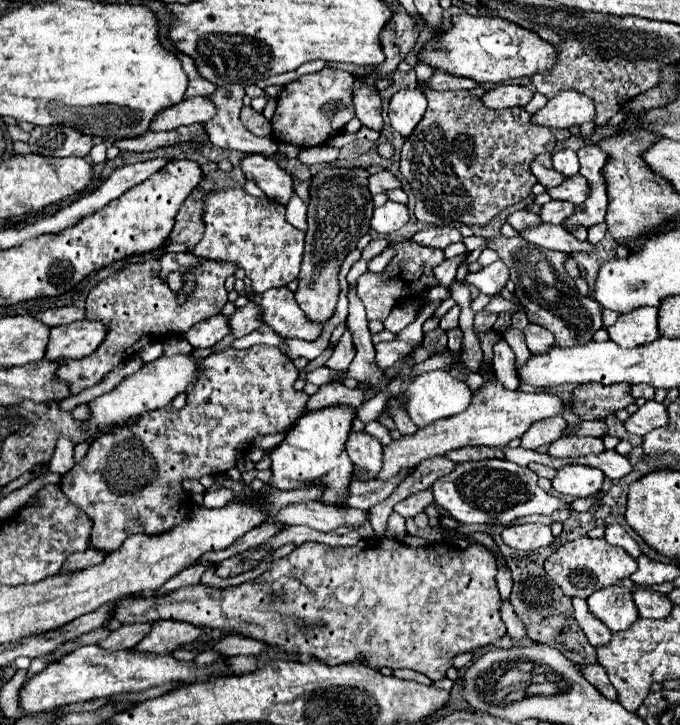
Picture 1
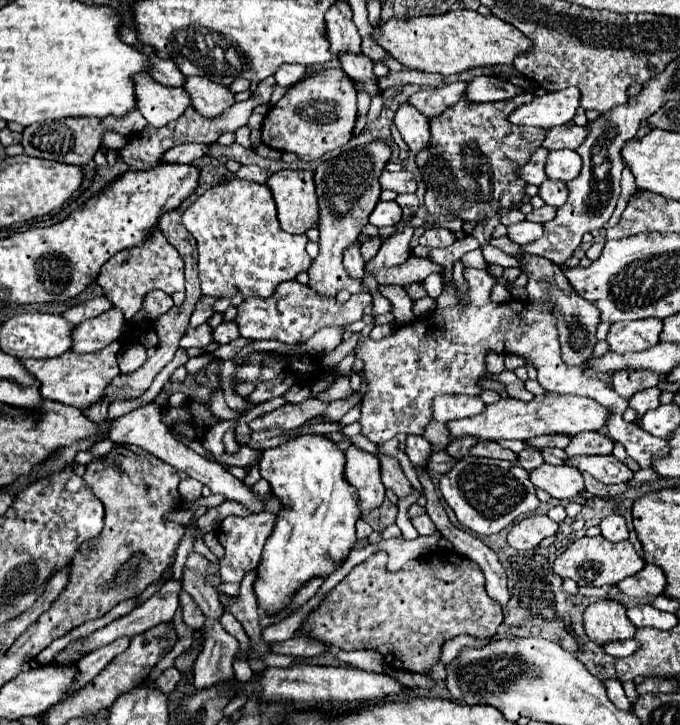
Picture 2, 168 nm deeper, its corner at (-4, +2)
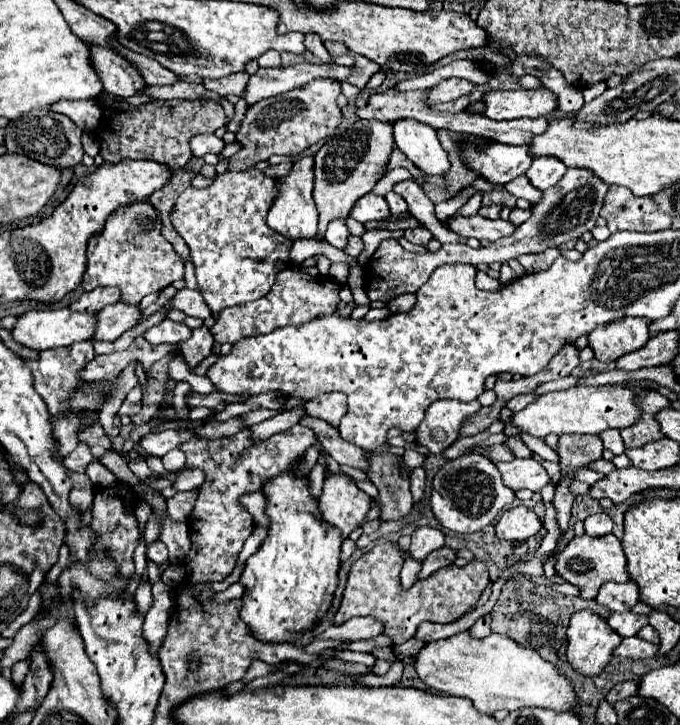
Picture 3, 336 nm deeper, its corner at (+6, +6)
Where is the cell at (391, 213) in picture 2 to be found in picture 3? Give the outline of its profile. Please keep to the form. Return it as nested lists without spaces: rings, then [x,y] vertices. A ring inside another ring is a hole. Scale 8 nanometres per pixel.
[[[368,192],[364,198],[360,198],[350,214],[350,218],[358,222],[370,222],[370,220],[384,220],[390,214],[388,204],[384,196],[378,196],[374,192]]]

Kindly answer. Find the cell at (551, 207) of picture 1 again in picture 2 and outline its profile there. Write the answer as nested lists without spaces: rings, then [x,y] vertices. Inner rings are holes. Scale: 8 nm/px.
[[[542,206],[542,208],[538,208],[538,210],[532,210],[526,218],[528,218],[530,222],[540,222],[540,224],[544,224],[544,222],[552,220],[554,214],[556,214],[556,208],[554,208],[554,206]]]

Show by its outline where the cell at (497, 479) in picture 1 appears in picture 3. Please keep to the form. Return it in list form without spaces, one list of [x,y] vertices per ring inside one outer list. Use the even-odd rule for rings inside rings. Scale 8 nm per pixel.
[[[470,452],[456,460],[446,462],[436,472],[434,482],[432,482],[430,508],[442,528],[458,532],[458,534],[472,534],[488,526],[498,516],[498,512],[508,508],[514,496],[516,494],[502,484],[500,472],[490,460],[480,454]]]

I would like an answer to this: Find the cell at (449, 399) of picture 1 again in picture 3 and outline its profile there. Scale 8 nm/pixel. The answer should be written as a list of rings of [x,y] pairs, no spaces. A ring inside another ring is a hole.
[[[440,400],[426,410],[424,422],[416,430],[416,442],[426,446],[432,454],[444,452],[460,436],[464,420],[480,410],[480,402]]]

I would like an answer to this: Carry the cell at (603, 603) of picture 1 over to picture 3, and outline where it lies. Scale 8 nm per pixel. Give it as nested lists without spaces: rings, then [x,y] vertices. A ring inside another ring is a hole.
[[[590,610],[572,614],[566,634],[566,658],[570,666],[586,678],[600,674],[612,660],[614,648],[622,642],[622,638],[610,630],[606,620]]]

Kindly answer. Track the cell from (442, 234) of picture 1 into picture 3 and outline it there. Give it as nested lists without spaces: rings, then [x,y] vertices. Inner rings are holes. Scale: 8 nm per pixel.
[[[412,228],[412,230],[404,230],[404,238],[412,244],[418,244],[418,246],[426,246],[428,240],[432,238],[430,230],[426,228]]]

